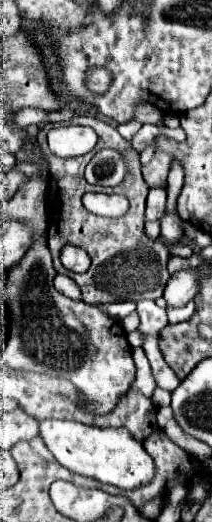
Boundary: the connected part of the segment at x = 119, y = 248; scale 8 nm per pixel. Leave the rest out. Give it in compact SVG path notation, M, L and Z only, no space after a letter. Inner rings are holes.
M79 116L79 118L73 118L71 124L91 126L97 132L99 142L89 154L83 154L83 156L77 156L77 158L59 158L59 156L51 154L49 148L47 148L45 134L47 134L49 128L43 126L39 130L39 136L37 136L39 148L41 148L43 156L47 154L49 168L51 168L51 172L49 172L49 208L51 210L49 210L47 244L49 244L51 256L53 256L55 270L63 274L65 268L59 262L59 252L67 242L71 242L79 248L85 248L85 252L91 256L91 268L87 272L83 272L83 274L69 272L67 274L81 288L81 300L83 302L87 302L87 304L115 304L115 302L125 302L125 300L139 302L139 300L145 300L145 298L149 298L149 300L161 298L163 290L165 290L165 284L169 280L167 260L169 260L171 254L169 254L169 248L161 240L149 240L143 232L143 226L145 226L145 220L143 220L143 216L145 216L145 198L147 198L149 186L141 176L139 154L131 148L125 138L119 136L119 132L113 126L109 126L103 120L89 118L89 116ZM105 146L111 146L111 148L123 152L125 160L127 160L127 178L123 180L123 184L119 184L115 188L91 186L91 184L87 184L87 180L83 176L83 170L89 164L89 160L93 158L93 154L99 152ZM85 192L123 194L123 196L127 196L131 206L129 206L125 216L101 218L101 216L95 216L95 214L87 212L85 206L81 204L81 196Z

